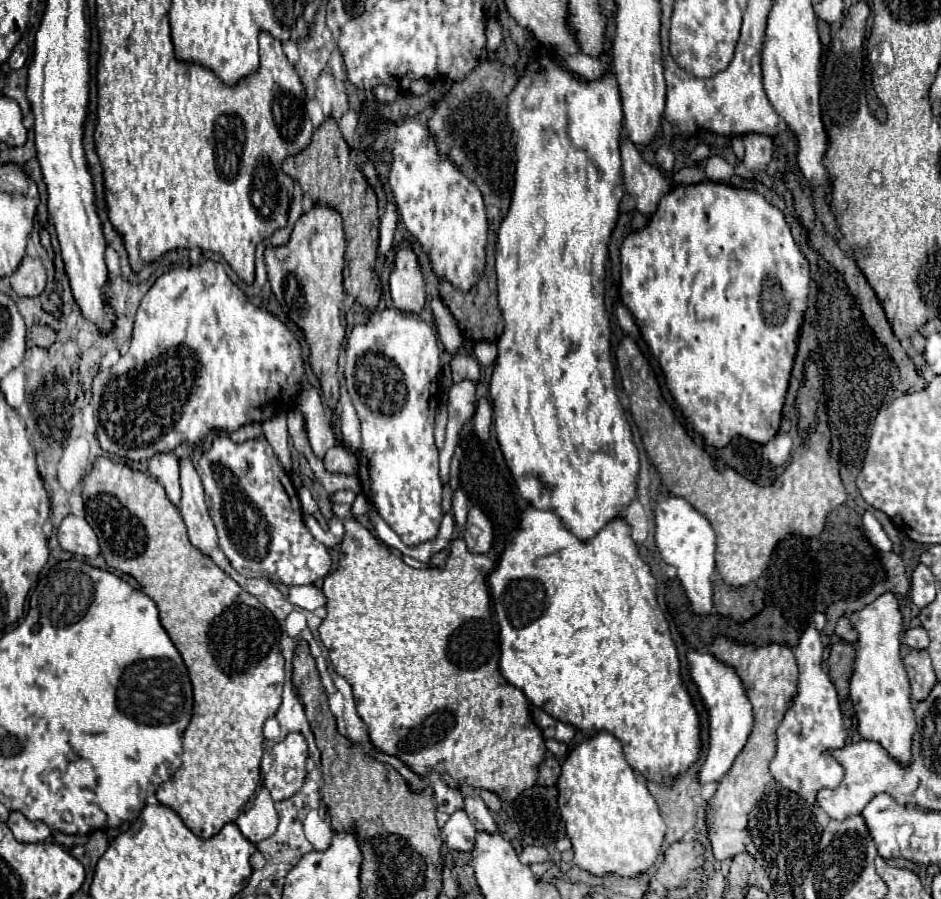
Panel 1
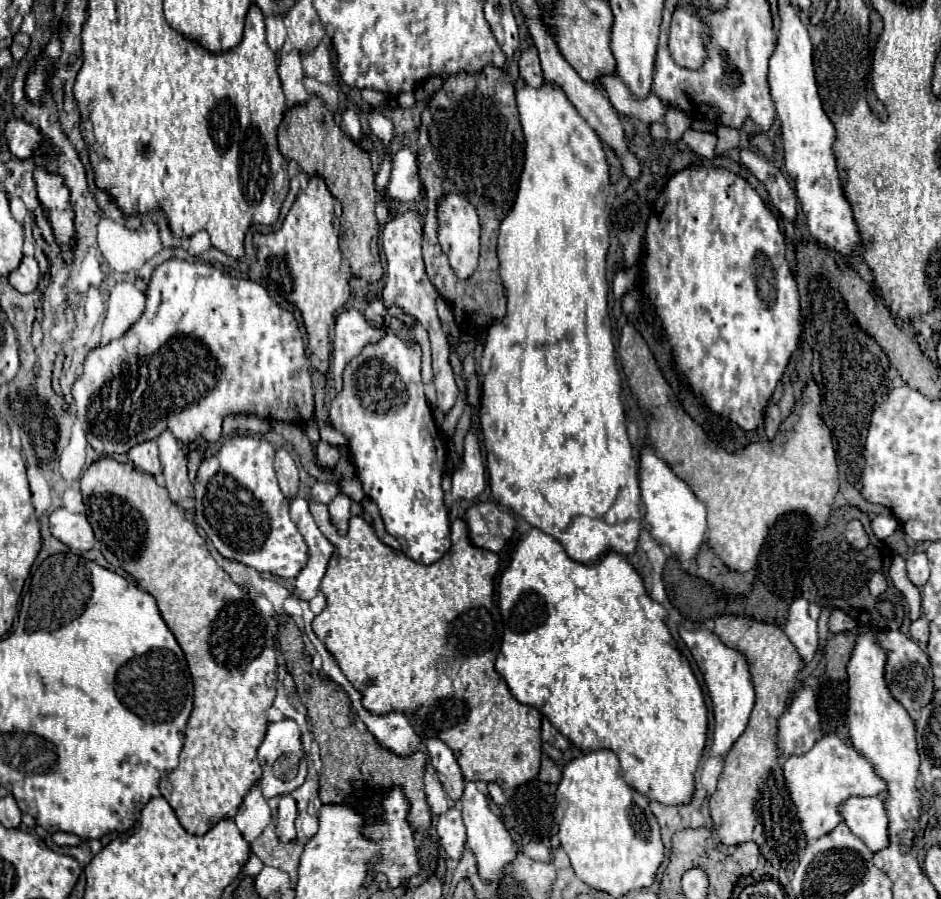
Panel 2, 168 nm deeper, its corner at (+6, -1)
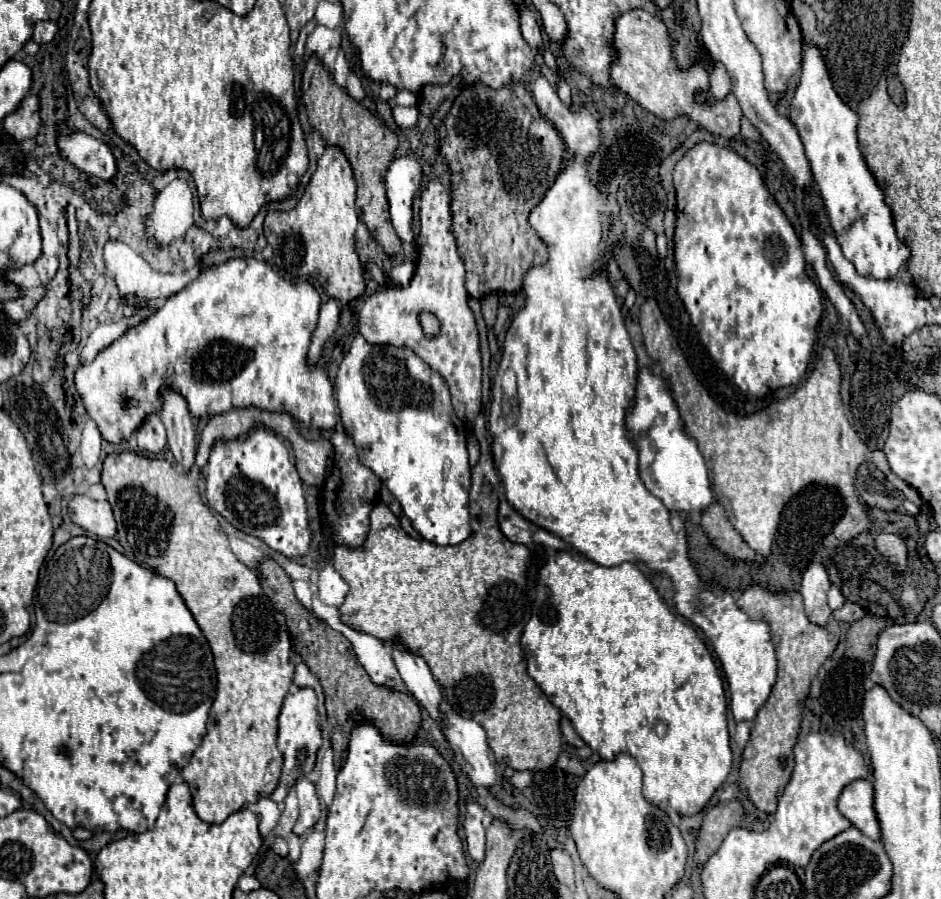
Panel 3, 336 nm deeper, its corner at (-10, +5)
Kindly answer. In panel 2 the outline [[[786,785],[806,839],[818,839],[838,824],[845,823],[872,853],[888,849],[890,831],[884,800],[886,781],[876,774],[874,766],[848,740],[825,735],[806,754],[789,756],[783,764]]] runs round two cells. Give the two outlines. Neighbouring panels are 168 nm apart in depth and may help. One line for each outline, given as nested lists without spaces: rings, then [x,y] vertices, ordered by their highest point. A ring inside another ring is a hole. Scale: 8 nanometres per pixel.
[[[825,735],[806,754],[789,756],[783,764],[786,785],[806,839],[818,839],[843,823],[840,806],[849,798],[887,797],[886,781],[848,740]]]
[[[878,796],[849,798],[840,806],[843,823],[872,853],[888,849],[890,831],[884,800]]]

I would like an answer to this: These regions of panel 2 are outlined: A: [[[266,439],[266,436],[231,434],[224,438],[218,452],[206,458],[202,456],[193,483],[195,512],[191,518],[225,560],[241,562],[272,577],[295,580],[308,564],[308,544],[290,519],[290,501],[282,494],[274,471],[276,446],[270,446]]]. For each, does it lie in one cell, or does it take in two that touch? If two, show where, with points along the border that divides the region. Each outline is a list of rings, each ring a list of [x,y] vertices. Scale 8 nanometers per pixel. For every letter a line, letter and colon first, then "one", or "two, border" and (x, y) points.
A: one

